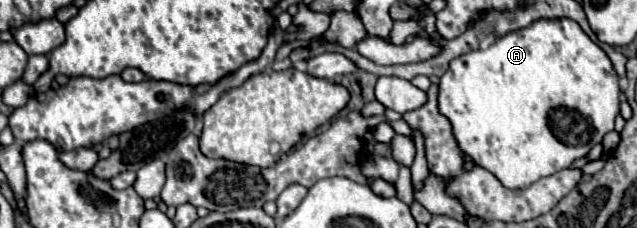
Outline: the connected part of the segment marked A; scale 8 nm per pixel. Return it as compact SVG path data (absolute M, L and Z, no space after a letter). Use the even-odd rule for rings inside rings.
M538 19L532 25L518 29L518 31L510 31L504 37L496 39L492 45L488 47L480 47L476 51L468 51L456 59L450 61L448 71L444 73L442 81L440 81L440 93L438 93L438 109L440 113L450 121L452 125L452 133L454 139L458 143L458 147L470 155L474 159L476 165L488 169L492 175L496 175L496 179L508 187L508 189L522 189L532 185L534 181L554 175L566 167L570 167L576 159L586 157L588 151L596 145L602 143L604 135L614 131L614 119L620 115L620 85L618 85L618 75L614 71L612 61L608 59L608 55L580 29L580 25L572 19Z

